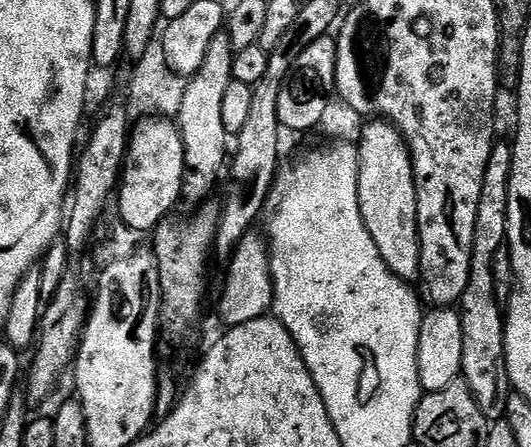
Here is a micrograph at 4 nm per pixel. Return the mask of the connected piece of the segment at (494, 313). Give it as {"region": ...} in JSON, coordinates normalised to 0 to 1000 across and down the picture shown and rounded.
{"region":[[[932,324],[923,342],[919,376],[911,385],[911,412],[904,421],[904,456],[896,465],[896,519],[889,546],[889,582],[881,644],[874,644],[866,678],[870,740],[874,743],[874,796],[868,843],[881,859],[885,881],[896,895],[904,922],[925,940],[953,933],[957,886],[964,877],[953,821],[953,723],[928,622],[928,582],[936,557],[953,541],[957,510],[957,412],[960,409],[959,324]]]}

